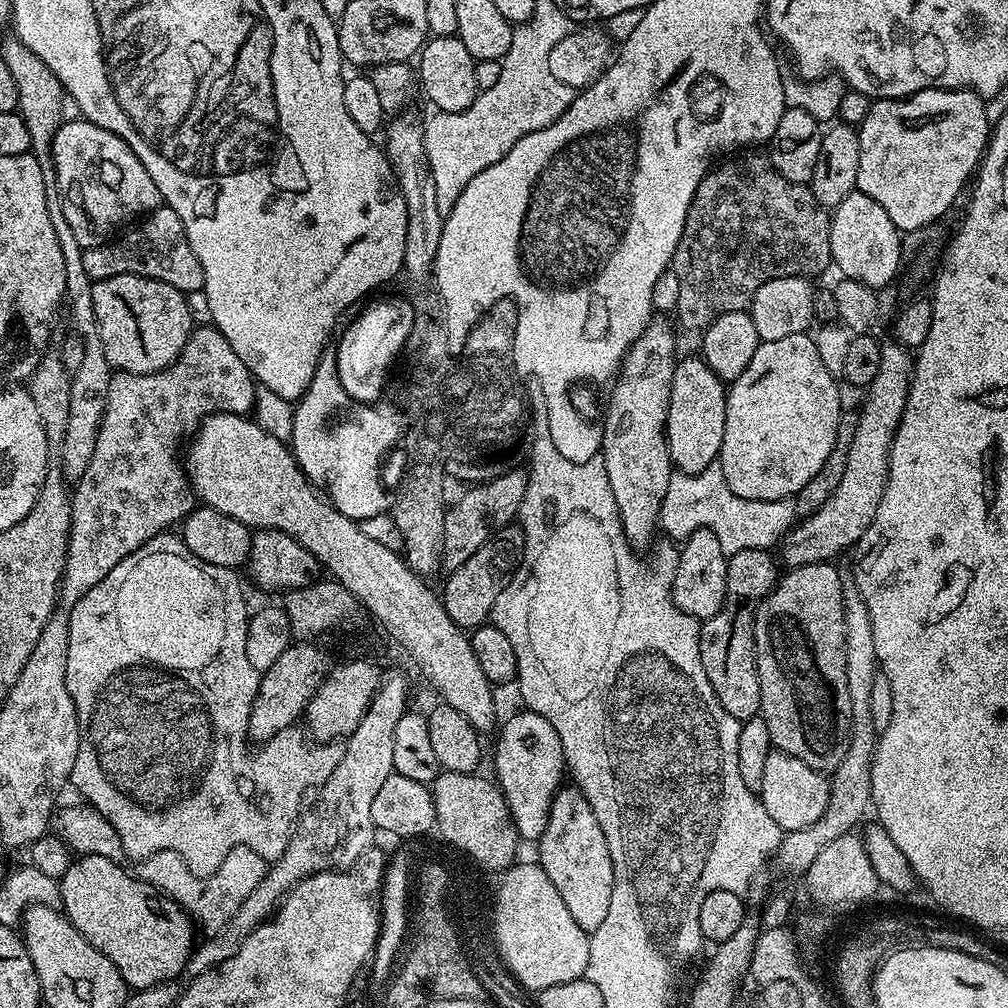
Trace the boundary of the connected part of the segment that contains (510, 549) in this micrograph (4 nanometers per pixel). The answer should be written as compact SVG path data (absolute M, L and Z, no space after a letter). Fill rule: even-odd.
M519 526L501 528L482 547L476 551L458 570L447 573L448 581L442 588L442 599L446 614L458 627L475 630L482 624L489 623L494 602L498 602L498 594L502 594L524 559L524 530Z

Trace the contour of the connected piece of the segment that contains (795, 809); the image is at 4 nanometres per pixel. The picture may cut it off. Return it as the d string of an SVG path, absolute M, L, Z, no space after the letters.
M773 750L766 758L766 771L758 795L766 806L766 814L770 814L770 818L774 818L774 822L778 822L784 832L793 832L822 818L828 805L829 783L829 777L825 773L806 766L806 762L790 754Z

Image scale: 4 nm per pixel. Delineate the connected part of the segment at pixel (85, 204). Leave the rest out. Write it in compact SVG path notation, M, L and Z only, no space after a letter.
M75 119L62 122L53 139L52 152L65 218L78 244L85 249L107 243L120 226L150 214L161 207L163 200L158 186L124 140L88 120Z

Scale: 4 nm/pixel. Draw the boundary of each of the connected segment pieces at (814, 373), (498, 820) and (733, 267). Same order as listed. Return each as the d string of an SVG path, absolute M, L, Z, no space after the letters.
M799 332L790 334L787 338L774 338L761 342L758 350L754 350L754 358L750 358L750 366L746 366L746 370L742 370L742 374L738 374L738 378L731 381L728 388L726 430L722 434L722 446L718 457L722 478L726 478L726 486L730 486L730 490L734 490L734 494L738 498L750 498L751 500L795 498L798 490L802 490L802 486L806 486L806 482L810 482L810 478L814 478L814 474L818 474L818 470L822 470L822 462L826 462L826 458L830 458L830 450L836 441L836 431L842 411L839 387L841 388L841 385L838 383L837 377L832 376L830 370L826 370L826 365L822 363L822 358L818 354L816 341L808 332Z
M441 771L439 778L430 785L436 828L444 835L446 845L458 851L468 848L477 860L483 860L489 873L500 874L517 863L516 847L521 847L522 841L514 820L510 818L510 808L500 793L499 784L480 775L476 772L458 774Z
M744 154L733 155L736 157L725 164L717 163L702 178L670 265L671 271L676 271L676 316L688 328L703 330L722 314L751 309L754 294L774 278L816 278L832 264L832 217L814 198L811 187L782 178L767 155L740 155Z

